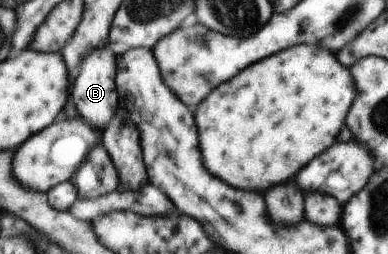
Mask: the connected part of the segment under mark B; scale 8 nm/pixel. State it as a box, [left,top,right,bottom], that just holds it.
[71,47,120,129]

